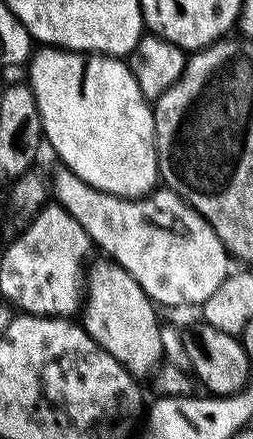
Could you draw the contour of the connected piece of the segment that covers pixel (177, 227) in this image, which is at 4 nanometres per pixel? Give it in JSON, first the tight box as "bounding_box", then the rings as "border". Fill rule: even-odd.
{"bounding_box":[50,166,230,306],"border":[[[60,166],[50,180],[51,195],[73,217],[90,237],[91,243],[105,250],[113,261],[133,276],[145,294],[157,305],[201,306],[212,296],[230,273],[230,255],[216,232],[191,206],[171,190],[158,188],[139,199],[116,197],[94,189],[70,169]]]}

